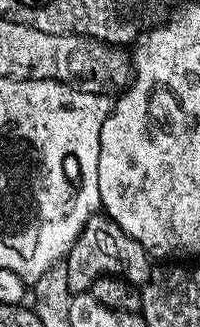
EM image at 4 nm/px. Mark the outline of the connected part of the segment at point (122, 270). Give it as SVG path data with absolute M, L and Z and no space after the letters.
M105 213L93 215L84 225L84 229L76 237L70 254L66 256L66 268L68 269L68 289L71 293L89 292L90 286L104 275L121 277L131 285L141 285L150 278L152 270L152 256L116 221Z

